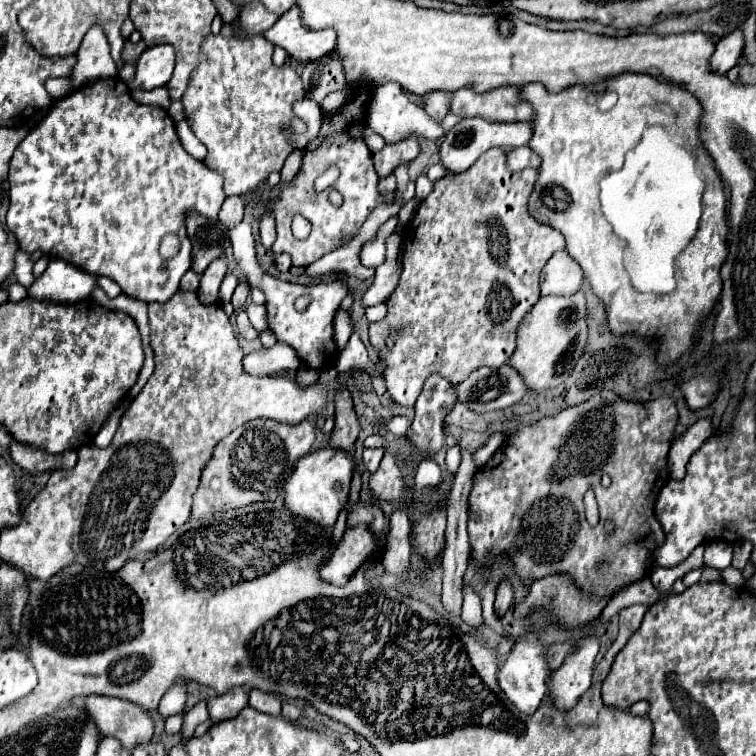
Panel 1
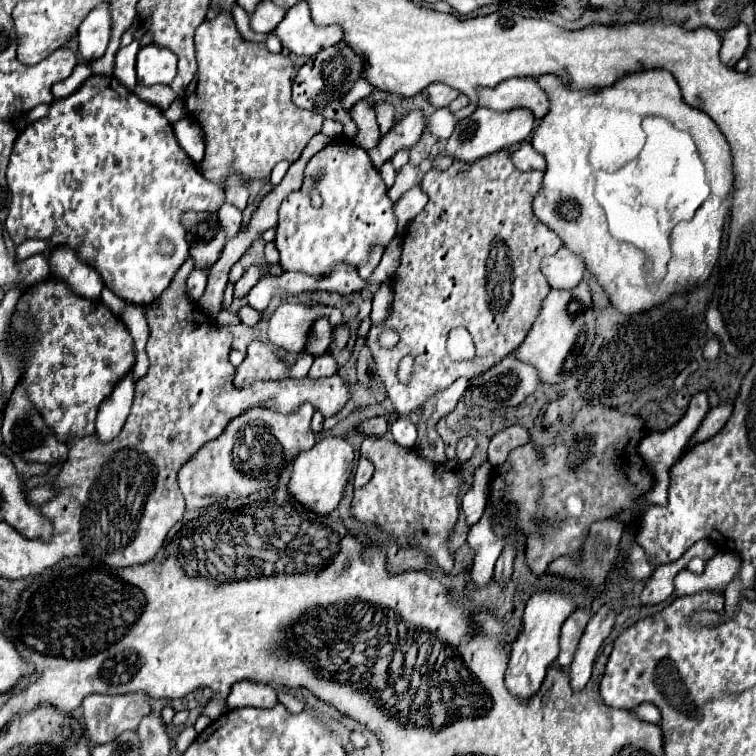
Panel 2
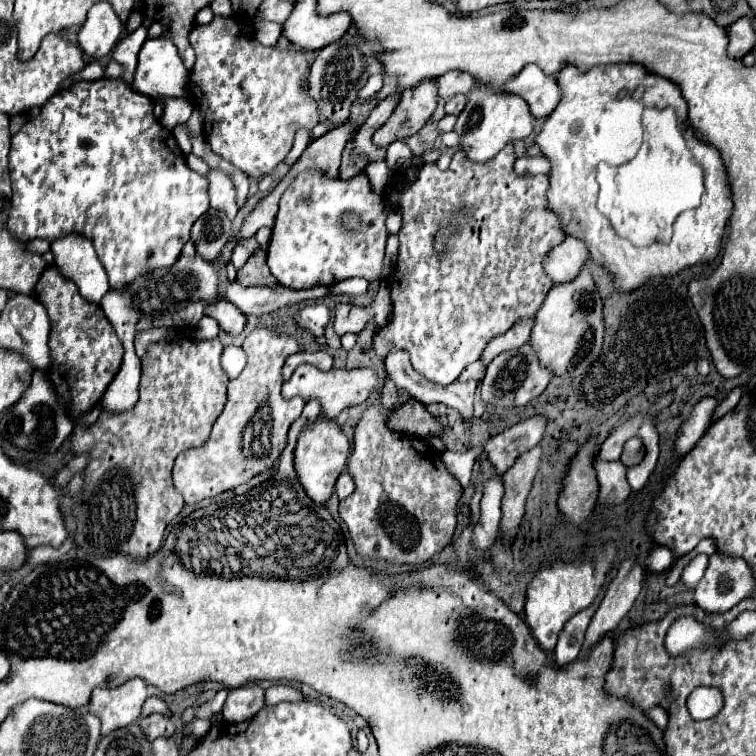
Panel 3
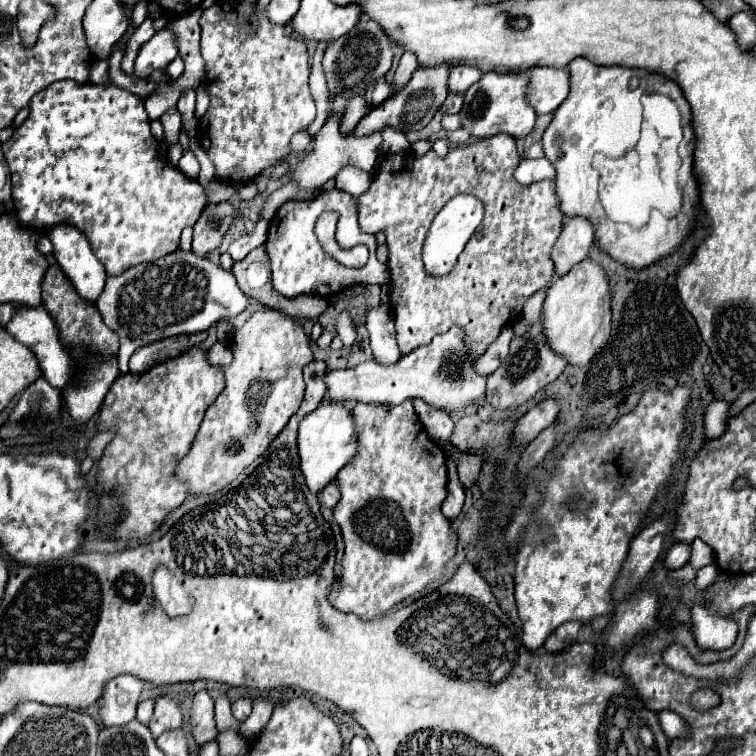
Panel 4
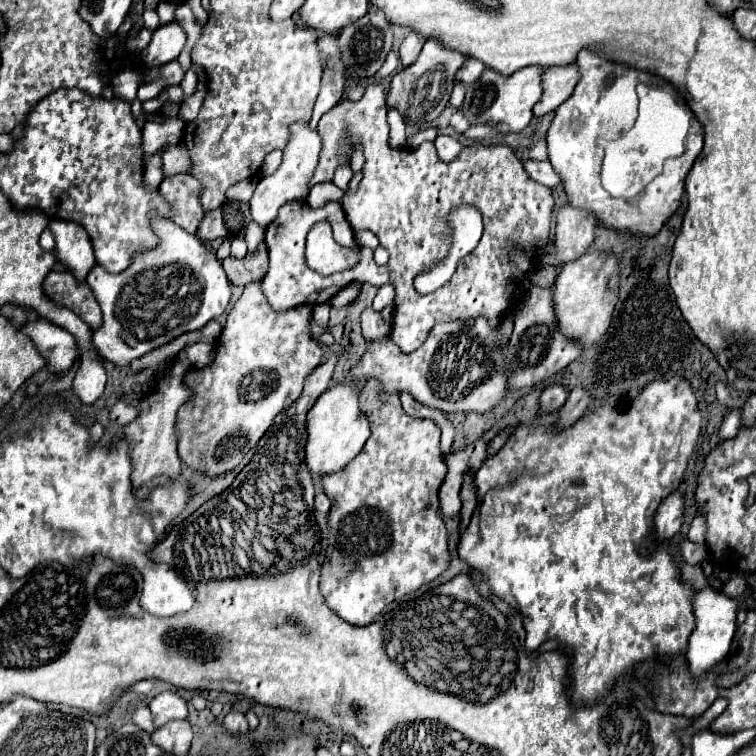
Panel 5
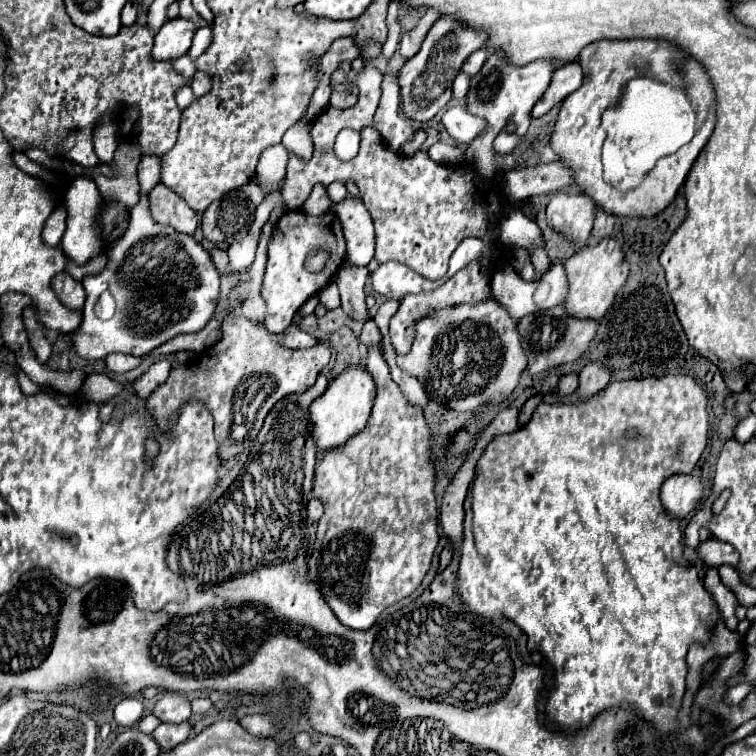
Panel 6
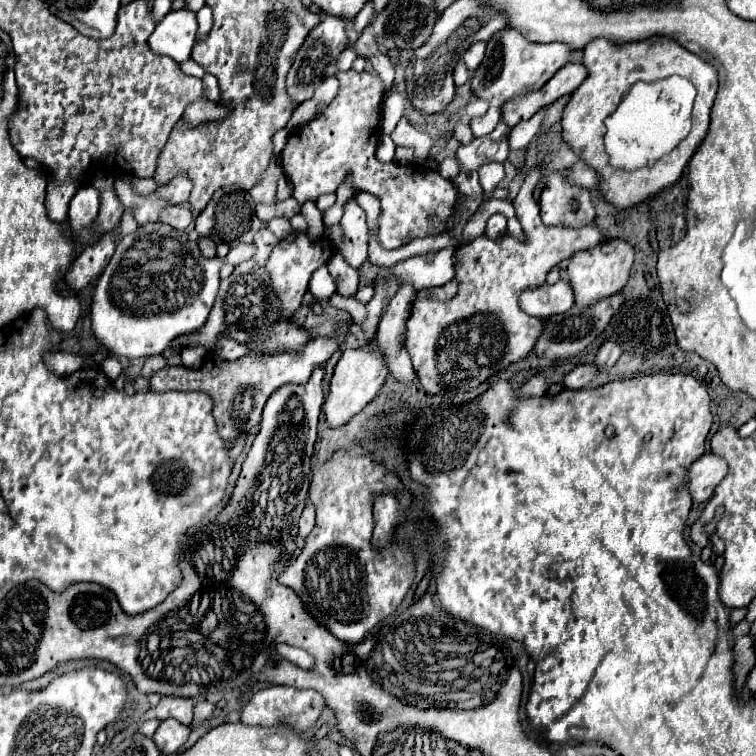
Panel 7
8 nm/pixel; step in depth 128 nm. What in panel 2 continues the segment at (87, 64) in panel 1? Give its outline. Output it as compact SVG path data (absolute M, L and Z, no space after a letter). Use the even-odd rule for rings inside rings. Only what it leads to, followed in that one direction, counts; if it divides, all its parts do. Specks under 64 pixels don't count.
M98 4L78 28L78 48L86 62L94 62L104 56L112 34L112 18L108 4Z

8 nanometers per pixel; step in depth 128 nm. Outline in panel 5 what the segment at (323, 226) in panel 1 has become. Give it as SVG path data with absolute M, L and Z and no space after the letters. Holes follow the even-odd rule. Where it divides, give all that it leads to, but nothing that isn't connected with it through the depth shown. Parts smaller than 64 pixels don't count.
M296 200L296 202L288 202L280 208L276 220L266 228L266 246L268 246L268 256L270 256L270 266L266 276L262 278L262 292L270 304L270 308L274 312L286 312L292 310L296 306L314 306L314 304L324 304L328 302L338 290L342 290L344 286L348 286L350 282L368 283L377 288L384 286L390 282L390 270L386 266L378 266L372 258L372 252L368 250L360 250L360 260L356 266L344 270L344 272L336 272L330 276L320 276L316 272L312 272L306 262L304 262L304 244L306 244L306 234L310 232L310 228L316 222L330 222L332 232L334 232L334 240L340 246L346 248L354 248L354 240L352 240L352 226L346 220L346 214L342 210L340 204L336 202L328 202L326 206L312 210L306 200Z

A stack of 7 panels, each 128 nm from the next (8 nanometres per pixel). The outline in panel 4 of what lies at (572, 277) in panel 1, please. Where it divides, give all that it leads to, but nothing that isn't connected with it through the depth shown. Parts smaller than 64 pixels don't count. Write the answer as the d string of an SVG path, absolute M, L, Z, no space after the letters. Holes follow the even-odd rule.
M572 216L564 222L560 238L552 248L554 270L558 276L564 276L574 264L582 262L588 256L588 250L594 242L592 222L582 216Z

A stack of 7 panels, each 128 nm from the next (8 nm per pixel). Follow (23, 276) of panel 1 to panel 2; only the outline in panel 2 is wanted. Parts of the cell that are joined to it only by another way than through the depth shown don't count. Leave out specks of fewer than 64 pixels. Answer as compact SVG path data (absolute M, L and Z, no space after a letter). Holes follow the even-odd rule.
M26 240L20 246L16 246L16 256L18 258L28 258L32 254L42 254L42 252L50 252L52 244L44 242L44 240Z

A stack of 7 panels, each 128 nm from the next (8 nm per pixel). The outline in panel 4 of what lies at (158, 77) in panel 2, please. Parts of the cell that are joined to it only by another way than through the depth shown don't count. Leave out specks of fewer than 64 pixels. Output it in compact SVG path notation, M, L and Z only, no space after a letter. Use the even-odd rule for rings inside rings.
M162 28L148 40L136 58L136 74L140 78L146 78L152 70L164 70L174 58L178 56L178 44L174 32L168 28ZM177 107L168 111L168 115L161 118L164 128L164 138L169 144L174 144L179 140L182 129L182 119Z

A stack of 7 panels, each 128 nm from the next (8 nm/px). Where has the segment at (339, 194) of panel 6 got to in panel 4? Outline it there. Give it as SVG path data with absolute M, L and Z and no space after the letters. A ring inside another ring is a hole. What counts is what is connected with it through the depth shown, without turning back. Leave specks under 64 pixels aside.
M352 96L348 100L348 104L346 104L342 120L340 120L340 136L342 138L350 138L352 130L360 122L360 118L363 118L372 107L372 105L366 104L366 100L362 96ZM344 166L336 176L336 188L348 192L354 198L360 196L360 192L366 192L370 182L372 182L372 174L362 172L360 168L354 168L354 166L348 166L348 168Z

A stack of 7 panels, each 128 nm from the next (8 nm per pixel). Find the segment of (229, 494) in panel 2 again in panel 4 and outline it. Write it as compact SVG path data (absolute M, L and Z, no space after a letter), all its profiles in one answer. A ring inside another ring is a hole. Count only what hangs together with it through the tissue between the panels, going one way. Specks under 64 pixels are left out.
M268 308L262 312L252 312L240 330L234 330L230 338L232 362L222 366L226 386L218 398L208 406L206 416L200 424L200 430L194 436L190 452L178 462L176 476L188 482L190 494L214 494L228 486L254 458L262 456L276 438L276 434L286 426L290 416L298 410L304 398L304 380L302 368L314 360L310 350L310 338L302 330L300 322L294 322L290 316Z

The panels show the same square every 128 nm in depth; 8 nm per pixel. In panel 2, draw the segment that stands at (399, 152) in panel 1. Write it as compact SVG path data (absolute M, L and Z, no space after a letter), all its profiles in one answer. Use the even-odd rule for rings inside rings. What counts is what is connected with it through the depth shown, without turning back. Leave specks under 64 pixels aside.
M420 108L408 110L402 118L396 120L396 124L390 128L390 132L380 136L378 146L368 152L370 158L372 158L372 164L376 168L380 168L400 148L414 146L418 142L420 134L422 134L424 126L426 126L426 120L424 120L422 110Z

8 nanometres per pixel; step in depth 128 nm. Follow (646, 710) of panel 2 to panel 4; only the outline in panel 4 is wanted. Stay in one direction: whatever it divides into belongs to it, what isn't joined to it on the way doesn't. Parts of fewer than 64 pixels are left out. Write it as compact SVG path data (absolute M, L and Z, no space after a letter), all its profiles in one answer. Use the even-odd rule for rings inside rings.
M664 710L664 712L660 712L658 716L660 716L662 730L664 730L664 734L666 734L668 738L674 740L674 738L688 738L688 736L690 736L690 726L688 726L686 720L680 718L678 714Z

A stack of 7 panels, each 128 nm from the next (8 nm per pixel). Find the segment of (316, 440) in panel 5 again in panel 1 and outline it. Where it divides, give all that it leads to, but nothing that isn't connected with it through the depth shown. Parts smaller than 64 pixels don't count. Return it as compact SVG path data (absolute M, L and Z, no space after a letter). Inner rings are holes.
M326 446L322 450L302 456L298 460L294 472L290 474L290 478L284 484L286 508L292 514L304 516L306 520L312 520L320 526L334 526L338 512L344 508L344 504L348 500L352 472L354 472L354 460L344 450Z

